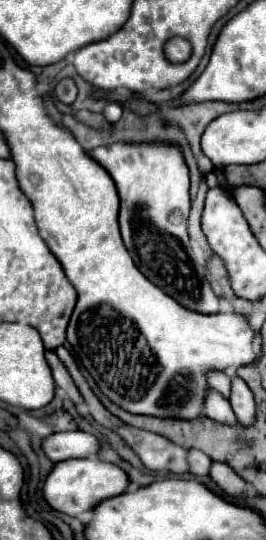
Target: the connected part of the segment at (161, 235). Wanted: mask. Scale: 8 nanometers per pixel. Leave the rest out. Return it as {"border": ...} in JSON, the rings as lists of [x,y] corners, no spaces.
{"border":[[[114,143],[108,147],[96,147],[88,151],[88,155],[100,163],[116,183],[120,195],[122,239],[142,275],[190,311],[204,315],[218,313],[220,299],[214,295],[208,271],[204,265],[198,265],[188,241],[186,221],[190,211],[190,177],[180,149],[170,143]]]}

